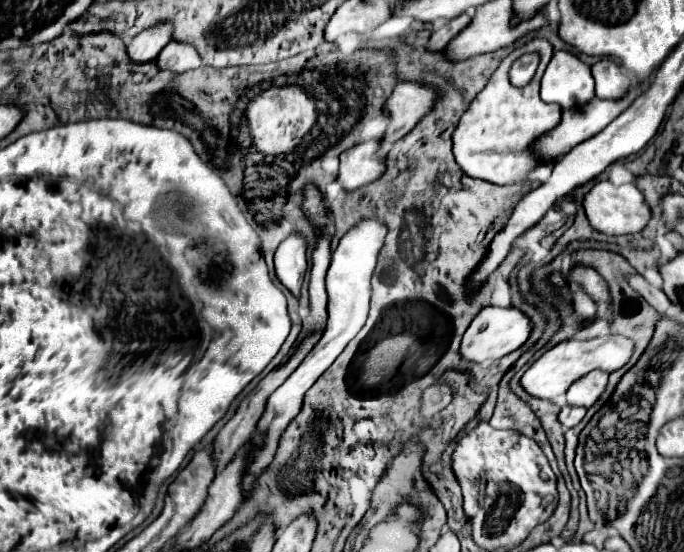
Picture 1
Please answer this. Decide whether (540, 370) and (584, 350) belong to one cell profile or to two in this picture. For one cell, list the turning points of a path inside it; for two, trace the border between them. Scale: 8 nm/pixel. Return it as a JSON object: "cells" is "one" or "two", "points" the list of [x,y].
{"cells":"one","points":[[564,364]]}

